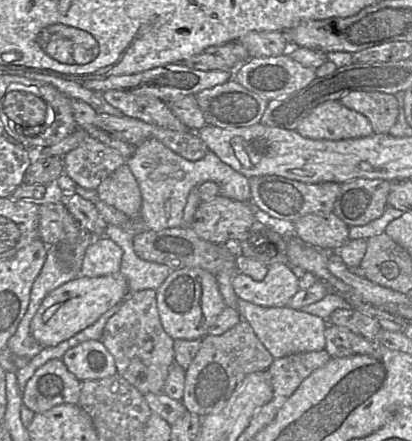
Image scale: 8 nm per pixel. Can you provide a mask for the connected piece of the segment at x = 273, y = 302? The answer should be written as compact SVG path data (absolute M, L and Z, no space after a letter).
M285 264L269 266L262 281L236 273L232 278L232 287L239 299L262 307L284 307L299 291L295 269Z

